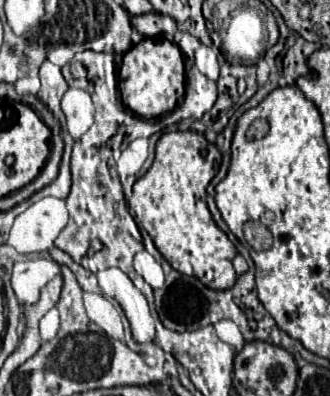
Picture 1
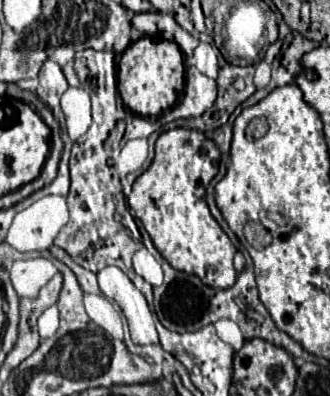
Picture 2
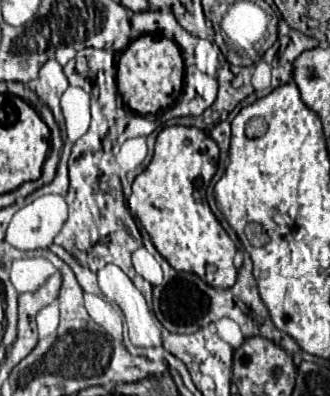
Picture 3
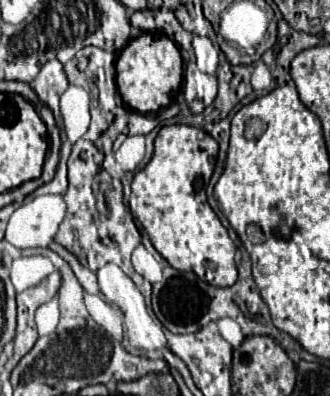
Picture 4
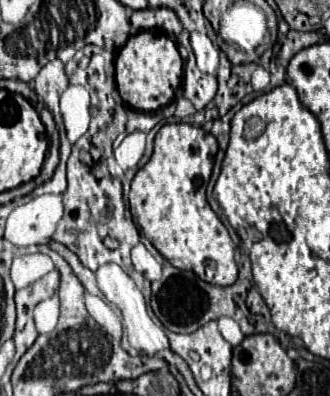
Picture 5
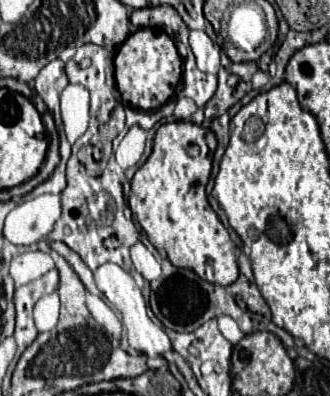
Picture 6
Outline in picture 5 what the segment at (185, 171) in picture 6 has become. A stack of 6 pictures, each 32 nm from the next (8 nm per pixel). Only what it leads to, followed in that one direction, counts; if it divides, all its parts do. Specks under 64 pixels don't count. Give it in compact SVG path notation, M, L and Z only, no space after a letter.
M166 124L158 130L154 140L154 154L142 166L134 180L130 192L130 212L138 220L142 232L152 242L152 246L174 266L180 270L192 270L204 282L214 286L232 286L238 278L238 266L234 262L234 242L228 236L228 230L210 208L206 200L206 186L212 174L214 156L218 152L216 138L204 128L196 128L190 124Z

